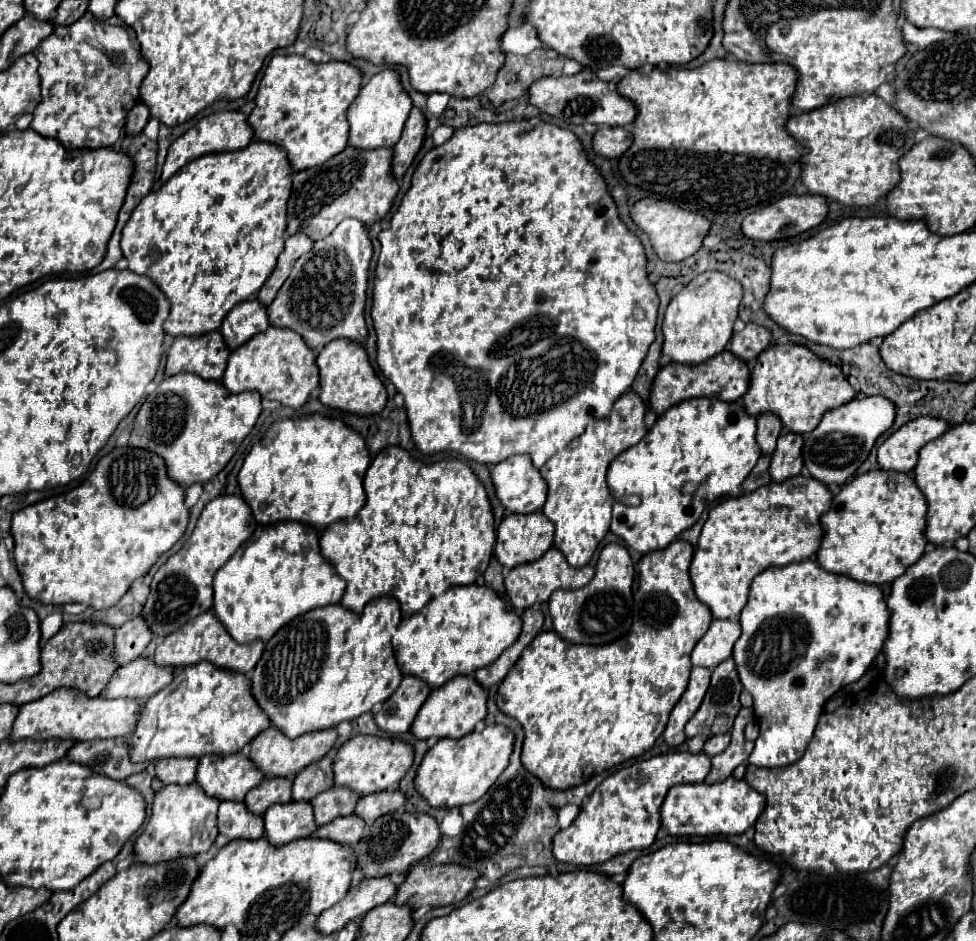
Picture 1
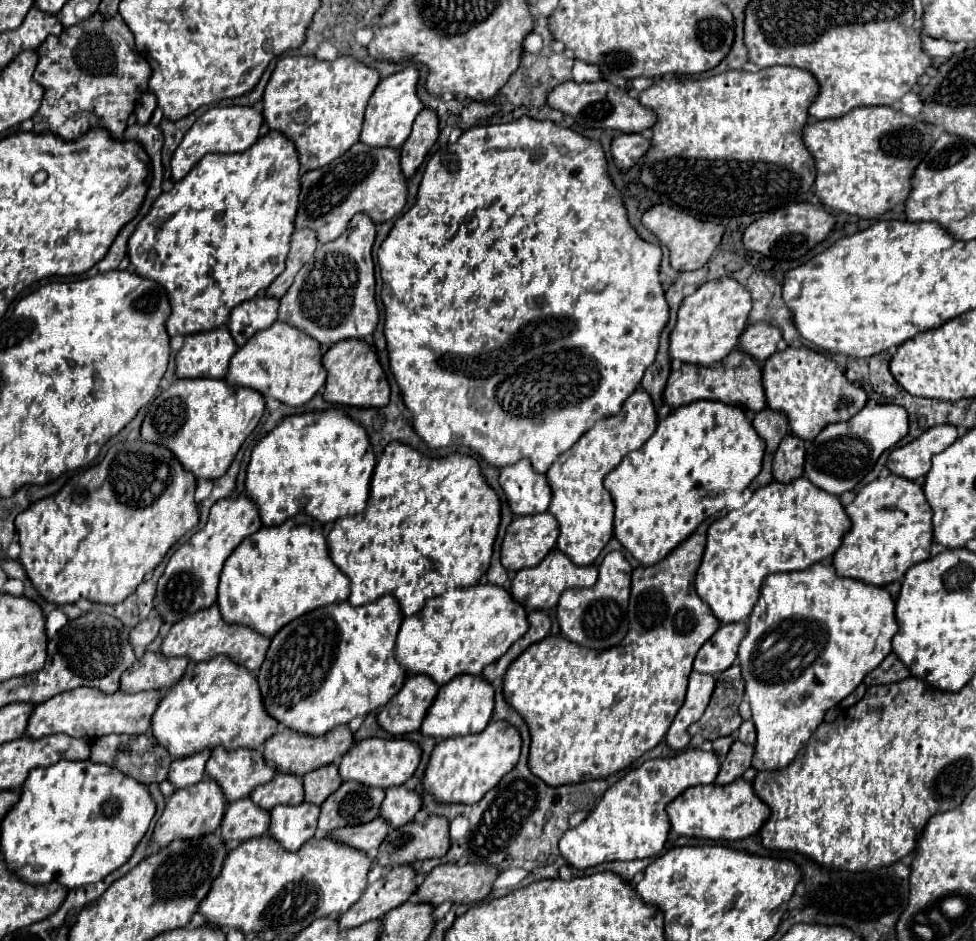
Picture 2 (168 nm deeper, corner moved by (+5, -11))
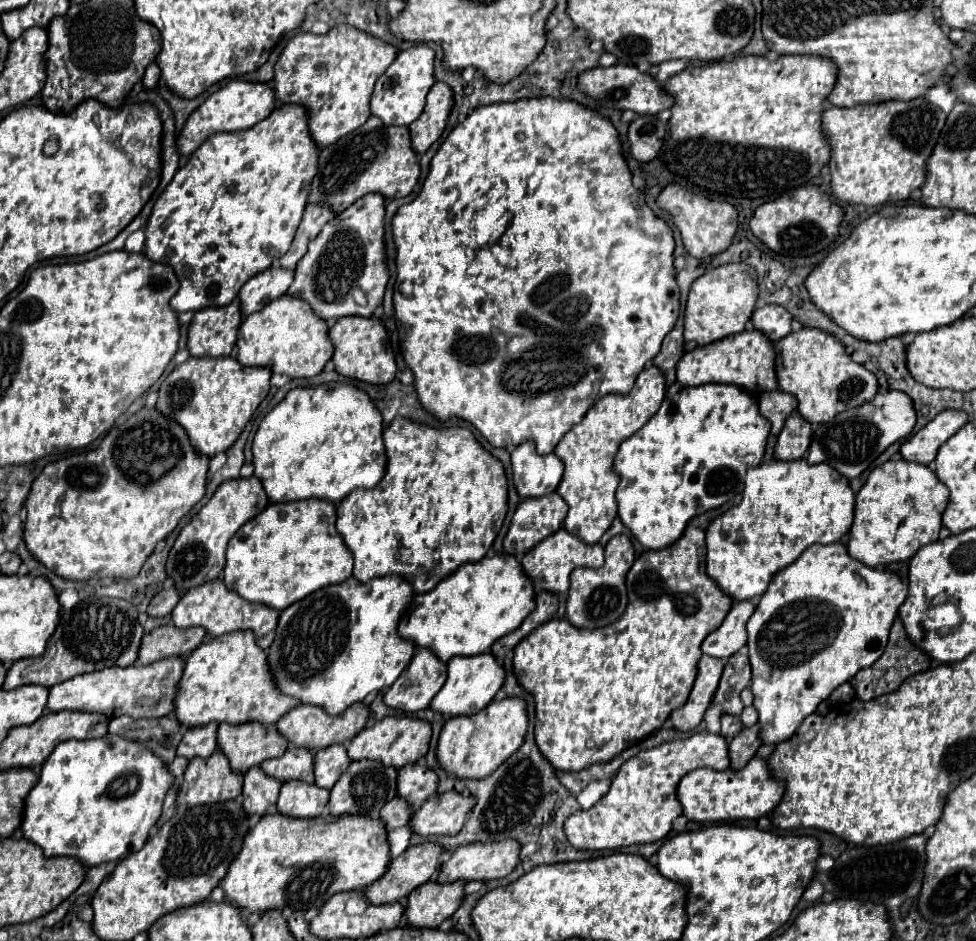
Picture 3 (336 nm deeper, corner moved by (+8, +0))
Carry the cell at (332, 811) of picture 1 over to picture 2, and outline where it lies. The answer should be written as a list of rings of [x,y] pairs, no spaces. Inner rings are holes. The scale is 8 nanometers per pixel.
[[[346,781],[322,803],[318,827],[330,833],[340,827],[370,823],[380,815],[382,801],[382,787],[368,787],[356,781]]]

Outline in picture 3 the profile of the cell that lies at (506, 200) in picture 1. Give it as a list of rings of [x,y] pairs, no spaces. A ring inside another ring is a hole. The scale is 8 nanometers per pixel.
[[[529,98],[475,108],[439,146],[421,194],[411,204],[403,204],[397,210],[391,226],[397,248],[393,308],[401,334],[401,354],[415,376],[417,398],[421,406],[439,420],[459,416],[471,422],[495,448],[511,448],[531,440],[541,456],[553,452],[557,442],[583,420],[585,412],[597,400],[607,394],[629,394],[637,374],[655,358],[665,334],[669,334],[679,316],[679,288],[673,270],[673,232],[663,220],[655,218],[647,206],[643,212],[643,200],[631,182],[631,172],[621,154],[613,124],[577,102]]]

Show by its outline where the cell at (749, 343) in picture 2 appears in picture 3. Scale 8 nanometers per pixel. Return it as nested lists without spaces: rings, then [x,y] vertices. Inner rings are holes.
[[[765,304],[757,308],[751,316],[753,328],[765,334],[771,342],[781,340],[791,332],[791,320],[791,314],[777,304]]]

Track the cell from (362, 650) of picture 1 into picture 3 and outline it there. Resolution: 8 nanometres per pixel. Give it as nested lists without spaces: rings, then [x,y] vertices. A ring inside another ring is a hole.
[[[381,576],[367,584],[347,578],[341,584],[327,586],[295,602],[279,614],[275,640],[267,650],[269,672],[279,692],[297,698],[299,704],[311,704],[323,708],[329,716],[337,716],[349,706],[363,702],[371,692],[379,692],[391,686],[401,672],[409,666],[415,646],[397,634],[397,624],[413,598],[411,584],[401,576]]]

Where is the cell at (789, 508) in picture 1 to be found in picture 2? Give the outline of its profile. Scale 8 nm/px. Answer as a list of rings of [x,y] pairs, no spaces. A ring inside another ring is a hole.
[[[804,475],[790,483],[778,483],[772,481],[766,487],[760,487],[754,491],[752,499],[736,509],[730,511],[726,517],[714,521],[708,529],[708,543],[702,557],[702,565],[696,573],[696,591],[704,603],[710,605],[712,613],[720,619],[720,623],[734,623],[744,621],[752,613],[762,581],[770,573],[780,571],[802,571],[810,565],[834,555],[834,551],[840,547],[842,537],[850,531],[852,521],[844,513],[844,507],[840,503],[838,495],[830,495],[822,491],[820,487],[812,485]]]

